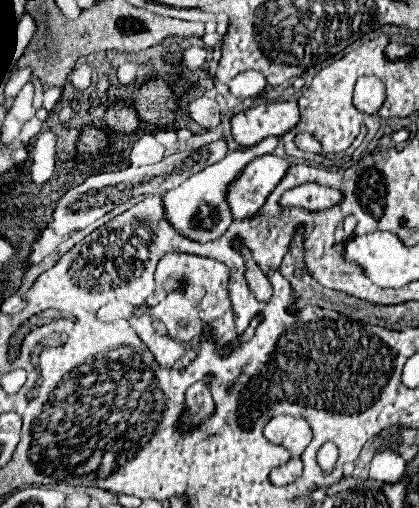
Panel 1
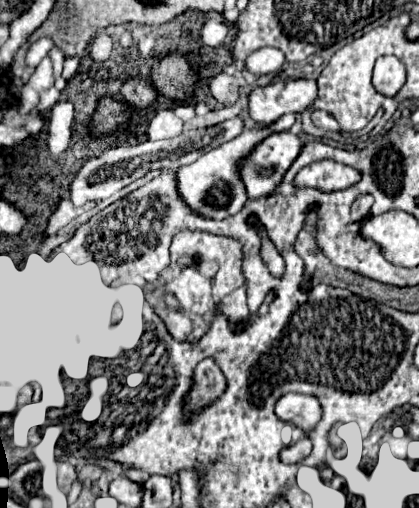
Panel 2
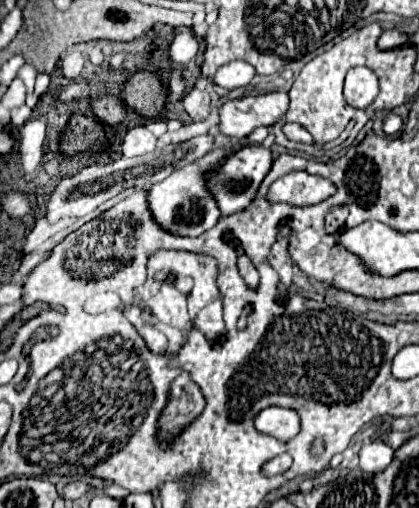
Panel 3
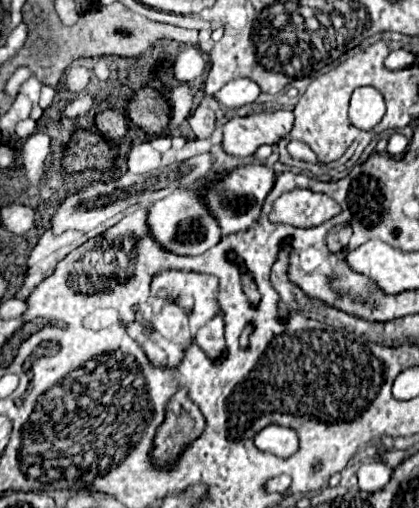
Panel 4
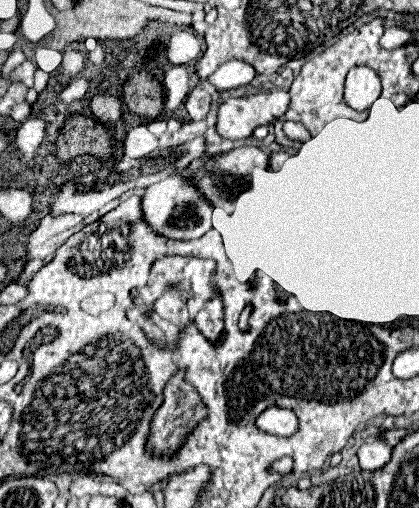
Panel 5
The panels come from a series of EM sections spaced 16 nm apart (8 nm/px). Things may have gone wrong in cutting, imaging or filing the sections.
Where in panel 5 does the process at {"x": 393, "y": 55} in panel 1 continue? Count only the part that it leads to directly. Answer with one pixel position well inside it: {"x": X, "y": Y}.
{"x": 394, "y": 38}

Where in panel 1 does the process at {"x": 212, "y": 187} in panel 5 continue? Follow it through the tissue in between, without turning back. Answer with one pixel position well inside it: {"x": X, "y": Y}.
{"x": 264, "y": 173}

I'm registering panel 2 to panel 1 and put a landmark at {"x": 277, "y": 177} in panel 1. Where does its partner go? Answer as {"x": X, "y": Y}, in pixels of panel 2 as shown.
{"x": 294, "y": 155}

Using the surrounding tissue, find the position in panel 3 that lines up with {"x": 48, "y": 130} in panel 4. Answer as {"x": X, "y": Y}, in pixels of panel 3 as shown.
{"x": 43, "y": 115}

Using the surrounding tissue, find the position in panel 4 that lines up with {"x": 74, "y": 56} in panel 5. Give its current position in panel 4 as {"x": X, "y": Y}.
{"x": 79, "y": 71}

